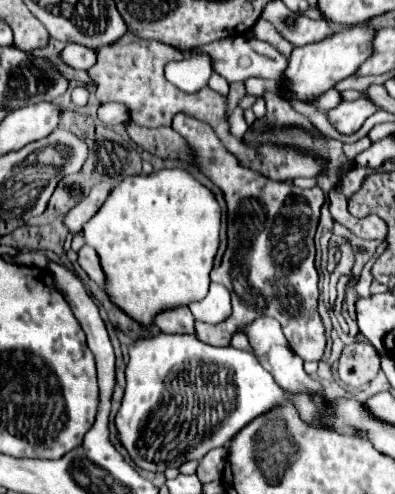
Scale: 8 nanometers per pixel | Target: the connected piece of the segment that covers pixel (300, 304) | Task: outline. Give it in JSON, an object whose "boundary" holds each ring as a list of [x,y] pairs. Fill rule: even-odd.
{"boundary":[[[182,112],[176,114],[172,128],[178,134],[182,134],[188,140],[188,144],[194,148],[200,170],[216,186],[222,188],[222,192],[226,196],[226,204],[228,204],[228,250],[222,258],[222,264],[210,272],[210,280],[224,284],[230,290],[232,314],[220,324],[196,322],[196,336],[212,346],[228,346],[232,334],[236,330],[242,330],[244,324],[248,324],[250,320],[254,320],[258,316],[272,316],[282,324],[282,330],[284,330],[284,336],[286,336],[290,348],[300,358],[304,358],[306,362],[320,362],[324,356],[324,348],[326,348],[326,336],[324,336],[322,318],[318,314],[318,272],[316,272],[316,264],[314,264],[314,256],[316,256],[314,232],[316,232],[316,226],[320,220],[320,208],[326,200],[324,192],[320,188],[302,190],[290,182],[276,182],[276,180],[262,176],[260,172],[244,168],[240,164],[240,160],[236,160],[236,156],[232,156],[232,152],[228,152],[220,144],[216,132],[206,122],[196,120],[194,116],[188,116]],[[296,198],[304,198],[302,210],[298,204],[296,214],[292,214],[290,210],[286,212],[286,202],[292,202]]]}

